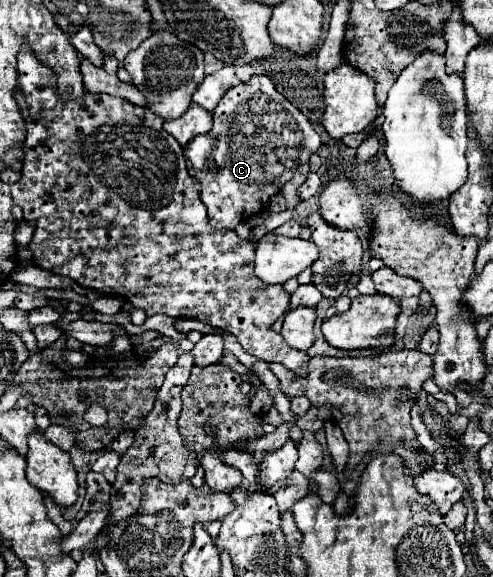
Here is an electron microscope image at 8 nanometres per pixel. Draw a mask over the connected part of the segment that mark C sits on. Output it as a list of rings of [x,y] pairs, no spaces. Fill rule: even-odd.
[[[253,76],[249,82],[229,90],[213,110],[213,128],[185,146],[189,174],[201,182],[201,202],[209,210],[209,224],[213,228],[235,230],[239,222],[265,210],[269,198],[279,194],[283,184],[293,178],[297,166],[309,162],[319,144],[319,134],[311,128],[307,116],[281,96],[267,76]]]

